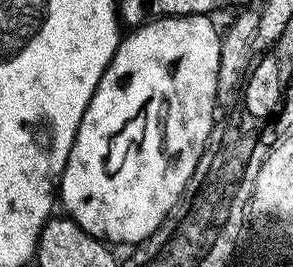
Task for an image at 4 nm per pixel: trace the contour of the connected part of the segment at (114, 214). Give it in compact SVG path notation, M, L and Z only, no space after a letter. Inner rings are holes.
M164 16L161 20L151 20L149 24L142 24L131 29L132 32L121 39L116 48L114 58L106 66L86 110L82 114L82 122L76 131L76 137L72 143L72 149L68 155L68 161L58 181L58 200L66 211L67 219L74 221L86 234L103 240L109 245L128 244L135 246L141 244L170 214L170 210L178 202L182 190L186 190L186 182L190 182L190 174L194 174L194 166L204 153L204 147L208 145L208 139L212 133L212 126L217 119L216 87L218 86L219 54L221 33L216 33L216 28L211 24L208 16Z

